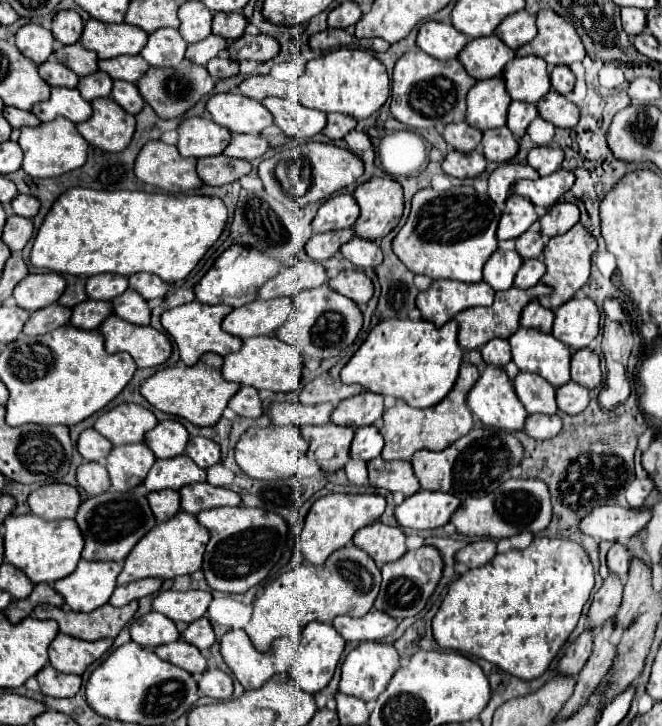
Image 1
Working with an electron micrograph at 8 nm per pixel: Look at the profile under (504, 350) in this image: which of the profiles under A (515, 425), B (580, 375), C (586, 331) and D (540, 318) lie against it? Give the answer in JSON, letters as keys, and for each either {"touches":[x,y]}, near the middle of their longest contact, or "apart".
{"A":{"touches":[494,366]},"B":"apart","C":"apart","D":"apart"}

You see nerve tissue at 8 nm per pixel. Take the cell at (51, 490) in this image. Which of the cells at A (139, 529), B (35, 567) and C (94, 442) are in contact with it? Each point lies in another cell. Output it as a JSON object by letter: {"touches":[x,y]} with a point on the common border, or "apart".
{"A":{"touches":[77,509]},"B":{"touches":[49,520]},"C":"apart"}

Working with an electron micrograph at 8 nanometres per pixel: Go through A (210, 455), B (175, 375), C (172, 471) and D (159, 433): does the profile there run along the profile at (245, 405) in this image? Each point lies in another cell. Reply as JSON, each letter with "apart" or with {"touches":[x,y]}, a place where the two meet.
{"A":"apart","B":{"touches":[233,395]},"C":"apart","D":"apart"}

